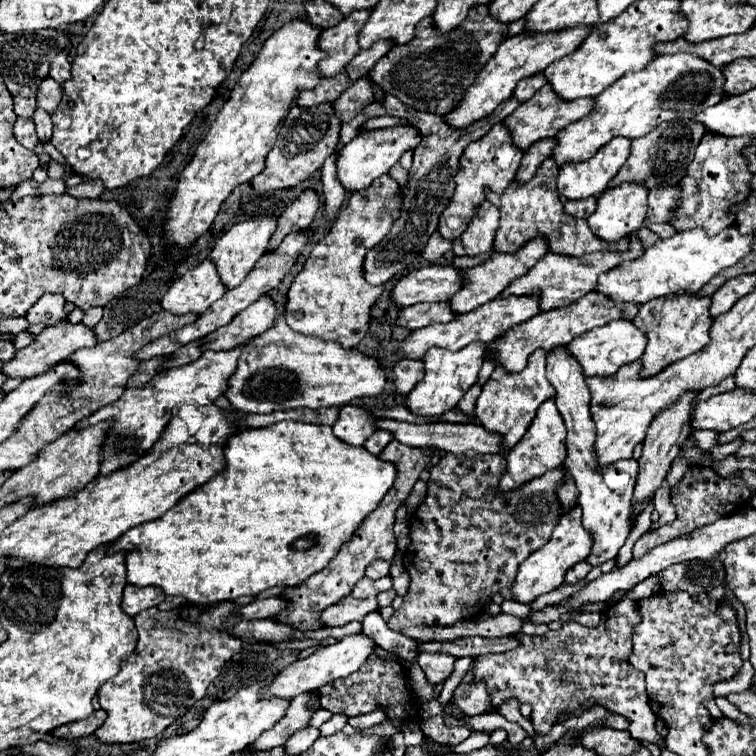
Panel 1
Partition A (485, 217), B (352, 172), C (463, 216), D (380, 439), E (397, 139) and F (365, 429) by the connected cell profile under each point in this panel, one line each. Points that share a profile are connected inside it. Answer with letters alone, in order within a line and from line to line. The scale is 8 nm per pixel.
A
B E
C
D
F

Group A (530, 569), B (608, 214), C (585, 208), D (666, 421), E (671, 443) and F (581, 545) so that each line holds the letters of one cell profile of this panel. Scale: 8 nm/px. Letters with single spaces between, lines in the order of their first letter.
A F
B
C
D E

